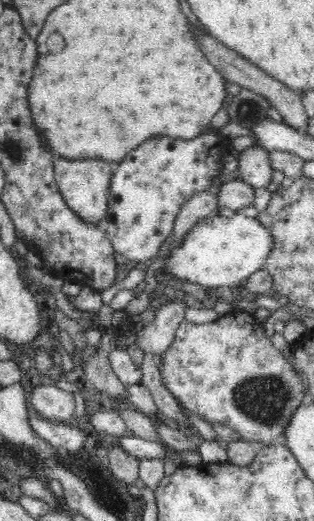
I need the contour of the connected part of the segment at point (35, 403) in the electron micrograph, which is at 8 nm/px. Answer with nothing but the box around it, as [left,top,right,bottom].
[28,385,74,423]

